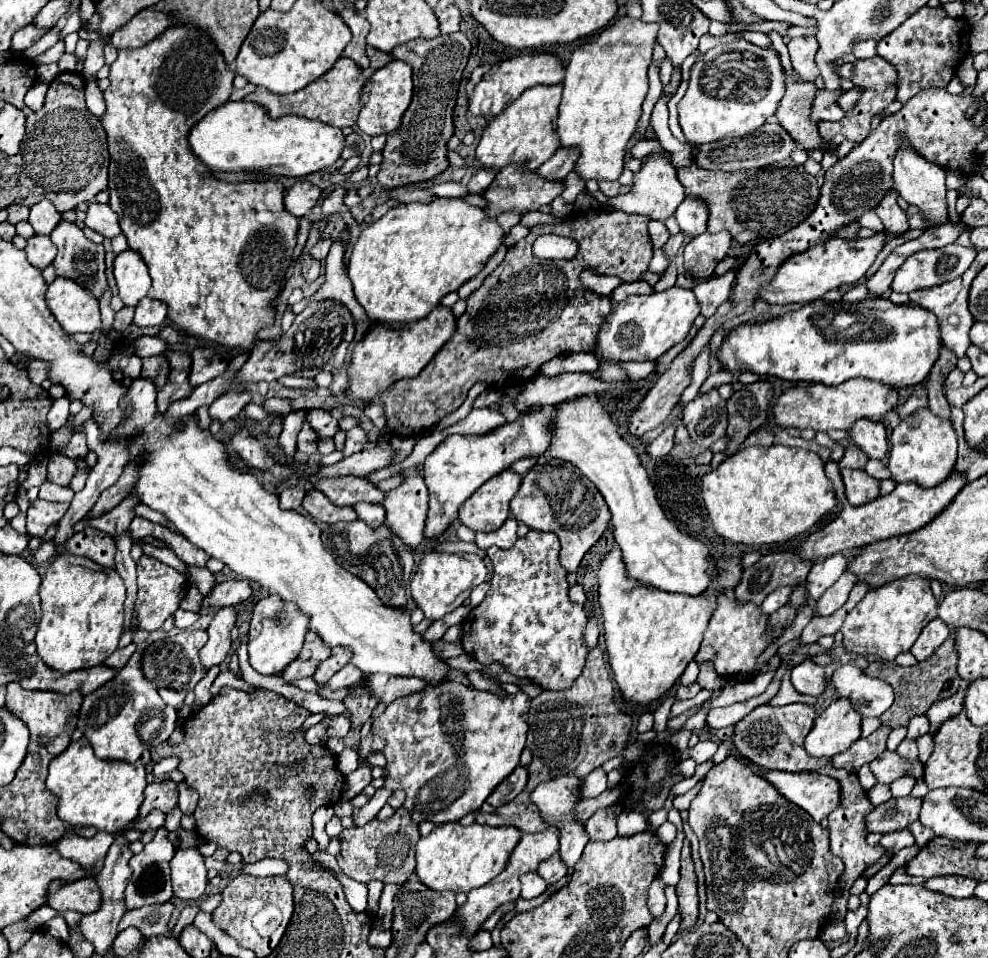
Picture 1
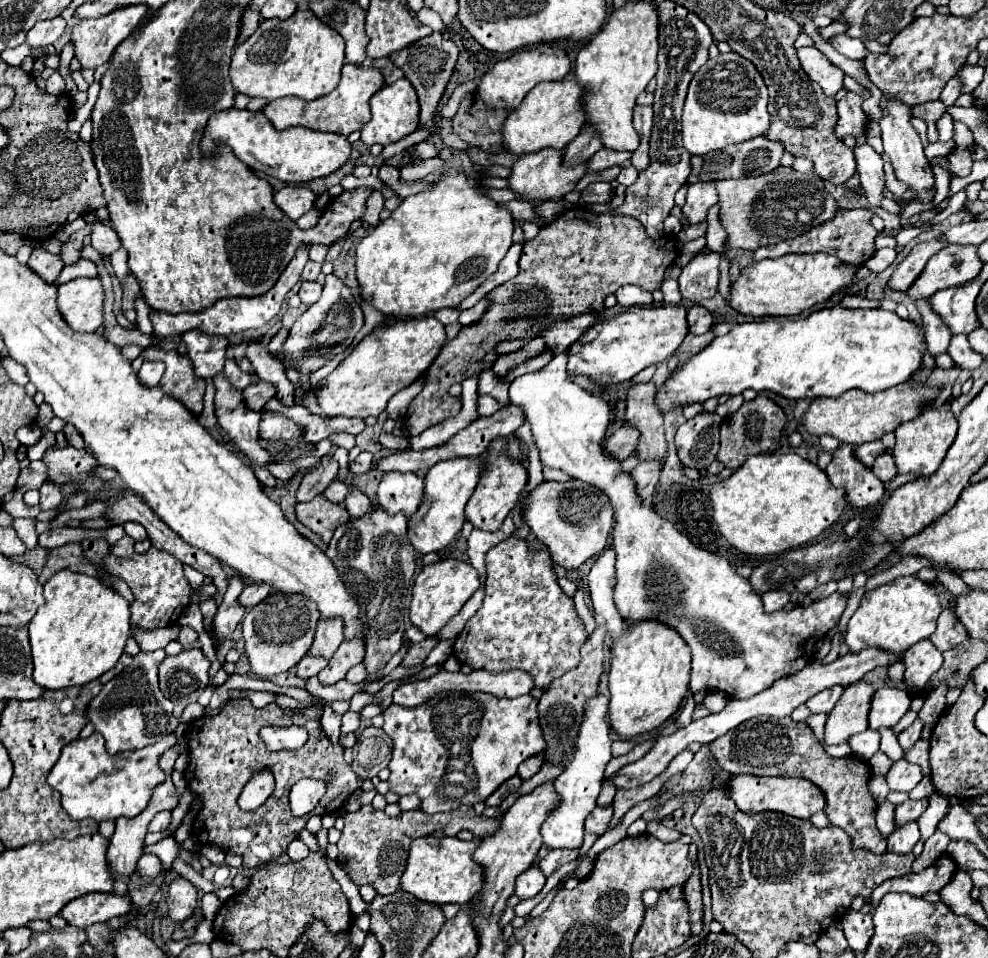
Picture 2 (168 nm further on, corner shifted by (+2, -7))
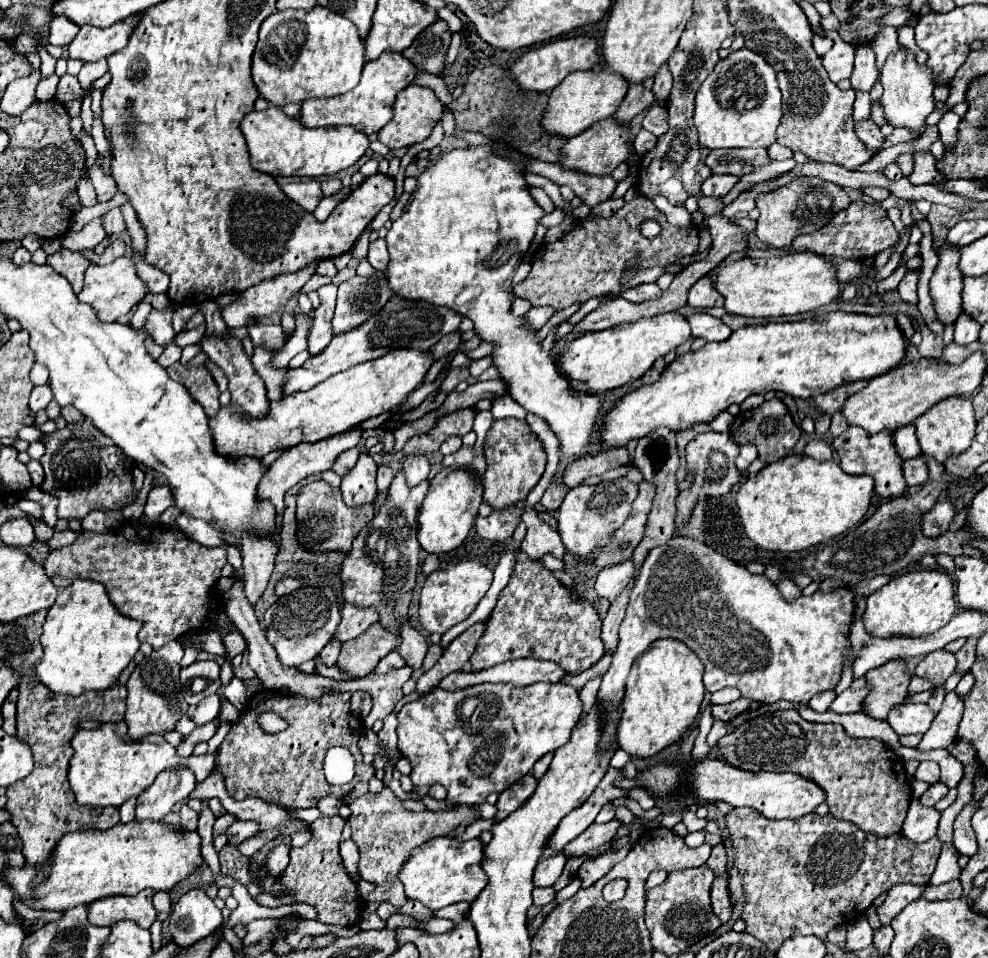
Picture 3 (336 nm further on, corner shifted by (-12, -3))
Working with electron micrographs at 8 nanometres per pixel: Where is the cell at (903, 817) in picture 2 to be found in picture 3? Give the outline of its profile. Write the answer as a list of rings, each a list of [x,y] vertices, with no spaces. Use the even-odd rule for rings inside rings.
[[[936,782],[936,784],[932,784],[932,786],[922,794],[920,802],[926,804],[926,806],[934,806],[942,796],[946,796],[946,792],[948,792],[948,786],[942,784],[942,782]]]

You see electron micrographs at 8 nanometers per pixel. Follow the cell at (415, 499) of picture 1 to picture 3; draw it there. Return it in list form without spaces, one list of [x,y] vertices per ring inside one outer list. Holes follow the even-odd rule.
[[[410,454],[404,460],[404,472],[406,472],[406,478],[408,478],[410,486],[416,486],[424,478],[428,478],[430,464],[428,464],[426,456],[422,456],[422,454]]]

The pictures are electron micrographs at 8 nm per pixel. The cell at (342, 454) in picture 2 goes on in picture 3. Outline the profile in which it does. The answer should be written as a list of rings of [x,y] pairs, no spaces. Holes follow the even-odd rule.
[[[362,452],[358,464],[342,478],[340,490],[348,506],[362,506],[376,500],[376,462],[370,454]]]

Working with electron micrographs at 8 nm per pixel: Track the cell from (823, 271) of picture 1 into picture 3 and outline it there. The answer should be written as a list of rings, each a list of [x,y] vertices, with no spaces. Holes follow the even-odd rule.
[[[814,252],[790,254],[784,258],[744,258],[738,262],[728,262],[716,266],[710,272],[710,280],[712,286],[724,296],[724,308],[730,314],[754,318],[780,318],[810,312],[830,304],[840,294],[834,266]]]

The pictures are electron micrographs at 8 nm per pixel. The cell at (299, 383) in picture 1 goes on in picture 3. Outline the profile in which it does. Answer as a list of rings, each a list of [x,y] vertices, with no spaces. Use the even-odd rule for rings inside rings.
[[[392,296],[388,300],[388,304],[378,314],[368,318],[364,324],[334,336],[330,346],[326,348],[326,352],[322,352],[314,358],[308,358],[304,362],[304,366],[300,366],[296,370],[288,370],[284,394],[298,392],[298,390],[310,390],[312,386],[316,386],[318,382],[324,382],[332,374],[338,374],[342,370],[348,370],[348,368],[368,362],[368,360],[376,360],[396,348],[418,348],[418,350],[426,352],[442,336],[456,332],[460,322],[462,322],[462,316],[458,316],[456,312],[450,312],[450,308],[434,306],[424,300],[404,300],[400,296]]]

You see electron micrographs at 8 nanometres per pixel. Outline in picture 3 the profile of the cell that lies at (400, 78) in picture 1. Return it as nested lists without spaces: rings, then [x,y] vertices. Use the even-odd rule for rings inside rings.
[[[410,84],[404,90],[398,92],[396,96],[396,104],[394,104],[394,116],[392,120],[378,132],[378,140],[388,146],[390,150],[400,150],[400,148],[408,148],[412,144],[424,142],[430,134],[432,128],[436,126],[436,122],[442,116],[442,102],[436,98],[436,94],[430,88],[424,86],[416,86]]]

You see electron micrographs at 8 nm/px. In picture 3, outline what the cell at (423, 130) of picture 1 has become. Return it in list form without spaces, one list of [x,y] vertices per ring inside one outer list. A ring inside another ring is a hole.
[[[436,20],[426,30],[422,30],[414,44],[406,48],[402,54],[416,66],[432,74],[442,74],[444,70],[444,58],[446,50],[450,46],[452,32],[448,30],[448,24],[444,20]]]

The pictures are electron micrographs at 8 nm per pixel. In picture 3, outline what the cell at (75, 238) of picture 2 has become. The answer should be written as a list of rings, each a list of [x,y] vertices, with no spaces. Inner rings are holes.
[[[112,208],[112,210],[106,214],[104,228],[106,228],[108,232],[114,232],[114,234],[118,234],[118,232],[122,232],[122,230],[126,228],[124,216],[122,216],[122,210],[120,210],[120,208]]]

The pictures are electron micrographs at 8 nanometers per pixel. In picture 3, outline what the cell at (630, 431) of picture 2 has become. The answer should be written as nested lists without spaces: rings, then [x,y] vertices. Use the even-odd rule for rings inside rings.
[[[616,448],[610,452],[598,452],[596,456],[582,456],[564,468],[562,484],[568,488],[576,488],[586,478],[600,476],[600,474],[604,474],[612,468],[624,466],[624,464],[628,464],[628,450],[626,448]]]

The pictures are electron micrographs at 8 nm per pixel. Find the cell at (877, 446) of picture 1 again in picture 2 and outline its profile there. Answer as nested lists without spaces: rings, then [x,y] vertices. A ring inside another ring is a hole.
[[[888,452],[884,454],[878,454],[876,460],[874,460],[874,466],[872,466],[872,472],[882,480],[882,482],[888,482],[892,480],[898,472],[896,472],[896,466],[894,466],[894,460]]]

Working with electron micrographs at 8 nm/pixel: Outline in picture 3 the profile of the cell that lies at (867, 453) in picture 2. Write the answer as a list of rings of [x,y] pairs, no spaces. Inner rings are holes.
[[[906,424],[906,426],[898,428],[896,434],[894,434],[894,444],[896,444],[898,454],[900,454],[904,460],[922,456],[922,450],[920,450],[918,440],[916,440],[916,434],[914,434],[914,424]]]

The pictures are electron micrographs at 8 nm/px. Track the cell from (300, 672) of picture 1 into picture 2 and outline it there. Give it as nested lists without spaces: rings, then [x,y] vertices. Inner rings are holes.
[[[304,656],[300,660],[300,664],[296,666],[296,676],[302,680],[308,680],[312,676],[316,676],[322,668],[326,668],[326,660],[324,658],[314,658],[314,656]]]

